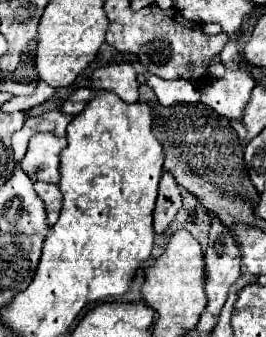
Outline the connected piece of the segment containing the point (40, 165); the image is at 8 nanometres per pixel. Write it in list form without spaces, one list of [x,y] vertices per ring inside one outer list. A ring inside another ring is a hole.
[[[36,134],[30,144],[24,160],[20,162],[22,170],[30,180],[38,182],[60,182],[60,152],[66,146],[66,138],[54,134]]]

